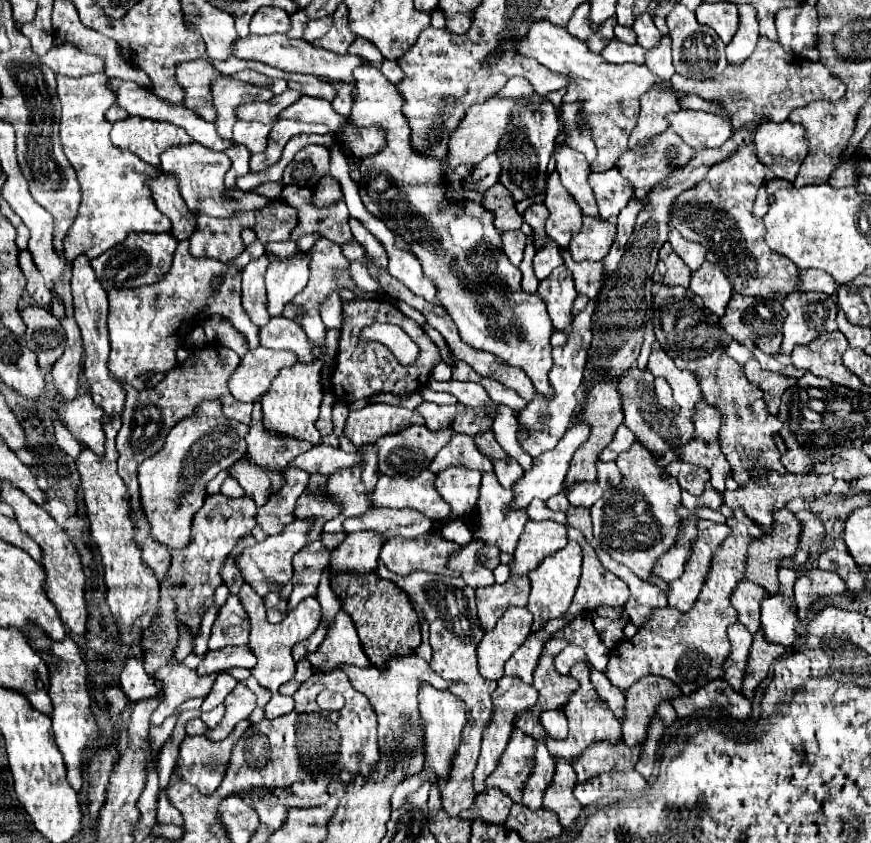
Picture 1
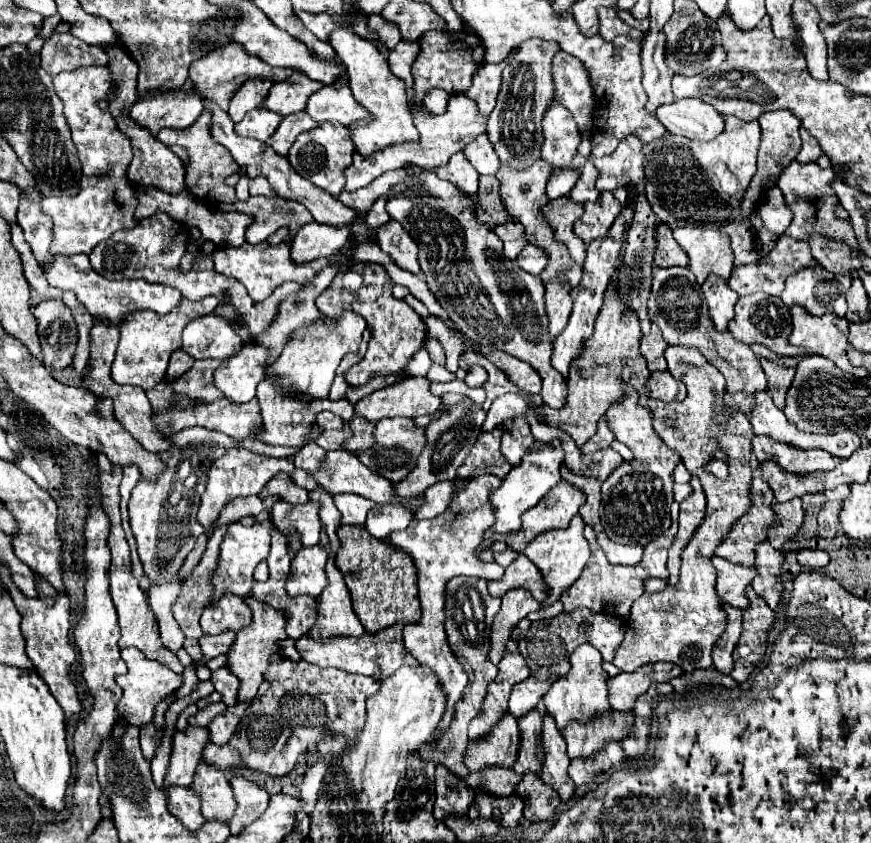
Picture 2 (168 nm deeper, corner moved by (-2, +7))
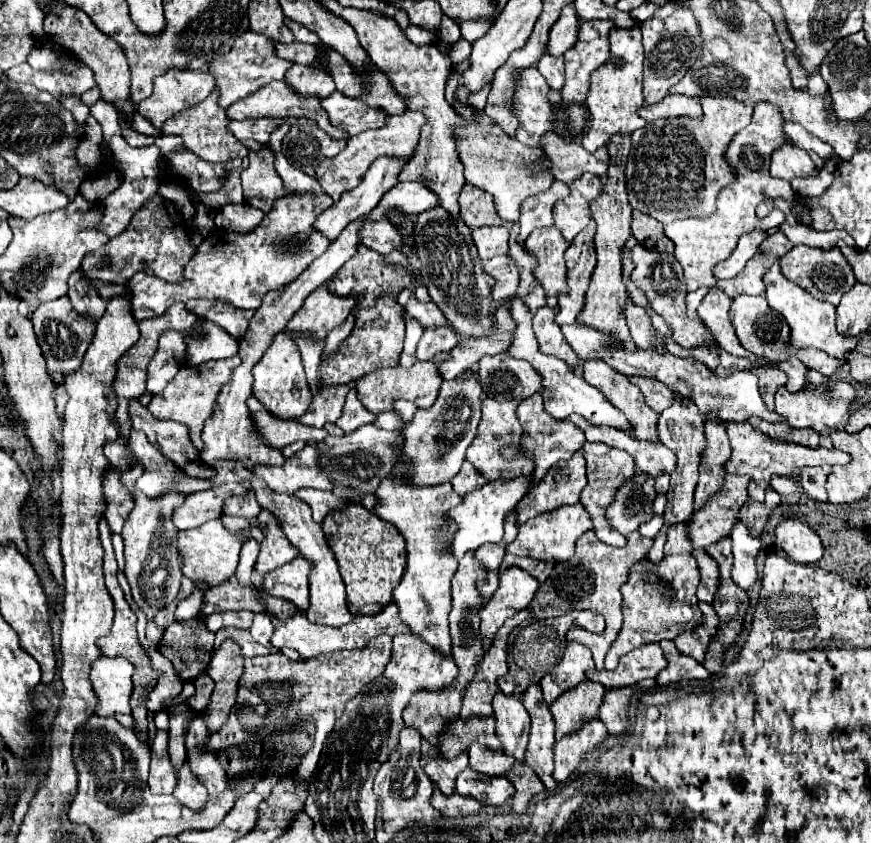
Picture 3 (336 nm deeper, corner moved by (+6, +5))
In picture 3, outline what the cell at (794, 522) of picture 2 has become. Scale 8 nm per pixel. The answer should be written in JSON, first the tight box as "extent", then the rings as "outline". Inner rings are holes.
{"extent":[740,488,782,538],"outline":[[[768,488],[766,502],[748,500],[748,506],[744,506],[744,510],[740,510],[740,522],[744,522],[748,526],[752,536],[760,538],[770,514],[774,512],[774,508],[780,506],[780,502],[782,502],[780,494],[776,490],[772,490],[772,488]]]}

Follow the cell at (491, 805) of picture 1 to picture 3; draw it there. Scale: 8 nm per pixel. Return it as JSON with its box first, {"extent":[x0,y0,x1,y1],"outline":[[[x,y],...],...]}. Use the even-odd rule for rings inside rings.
{"extent":[468,742,514,776],"outline":[[[478,742],[468,748],[470,768],[478,770],[484,776],[506,776],[506,772],[514,766],[512,758],[506,754],[492,754],[492,750],[484,750]]]}

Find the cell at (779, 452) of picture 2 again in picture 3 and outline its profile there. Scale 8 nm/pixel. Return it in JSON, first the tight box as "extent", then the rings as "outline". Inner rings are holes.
{"extent":[786,428,820,448],"outline":[[[788,428],[788,434],[786,434],[788,442],[796,442],[800,446],[806,446],[806,448],[818,448],[820,446],[820,438],[816,432],[808,430],[808,428]]]}

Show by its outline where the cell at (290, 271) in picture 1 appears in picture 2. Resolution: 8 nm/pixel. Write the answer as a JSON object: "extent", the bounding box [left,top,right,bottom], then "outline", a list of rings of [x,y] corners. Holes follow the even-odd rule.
{"extent":[292,222,350,262],"outline":[[[310,222],[302,226],[292,242],[292,258],[296,262],[310,262],[320,256],[332,256],[338,252],[346,240],[350,226],[328,226],[320,222]]]}

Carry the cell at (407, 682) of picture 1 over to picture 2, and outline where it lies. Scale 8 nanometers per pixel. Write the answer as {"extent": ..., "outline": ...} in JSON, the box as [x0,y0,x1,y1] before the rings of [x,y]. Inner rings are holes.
{"extent":[294,624,414,680],"outline":[[[402,624],[388,626],[376,634],[364,632],[364,636],[358,636],[358,638],[332,636],[332,638],[324,638],[324,640],[312,640],[308,634],[304,634],[294,644],[296,644],[296,650],[300,652],[300,656],[310,664],[334,666],[334,668],[340,668],[346,672],[358,672],[364,676],[372,676],[376,680],[384,680],[384,678],[392,676],[404,664],[414,664],[412,654],[404,648],[404,642],[402,642]]]}

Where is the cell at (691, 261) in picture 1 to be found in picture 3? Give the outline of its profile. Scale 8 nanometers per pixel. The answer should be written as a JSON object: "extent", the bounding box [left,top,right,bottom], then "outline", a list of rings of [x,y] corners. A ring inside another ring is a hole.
{"extent":[664,102,794,292],"outline":[[[758,102],[754,106],[754,116],[752,122],[736,134],[732,140],[732,146],[728,146],[728,160],[732,166],[736,166],[736,182],[732,186],[726,186],[720,192],[720,198],[716,200],[716,214],[712,214],[706,220],[696,220],[696,218],[686,218],[686,220],[676,220],[668,226],[664,226],[664,234],[674,242],[674,258],[682,264],[684,268],[684,278],[688,284],[688,292],[694,292],[702,286],[716,286],[716,276],[714,268],[716,264],[724,262],[728,256],[732,256],[738,238],[754,228],[768,230],[778,228],[786,219],[785,214],[775,209],[765,218],[756,216],[756,206],[762,200],[768,198],[782,198],[788,204],[794,202],[794,190],[788,182],[776,180],[770,176],[770,156],[774,150],[784,146],[786,138],[782,132],[784,126],[784,116],[780,108],[768,104],[768,102]]]}

